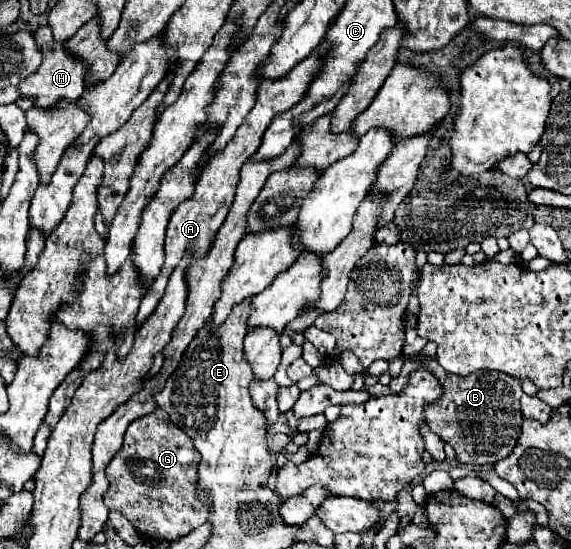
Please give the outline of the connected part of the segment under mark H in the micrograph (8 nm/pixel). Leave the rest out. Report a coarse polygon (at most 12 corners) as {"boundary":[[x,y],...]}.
{"boundary":[[48,25],[34,33],[42,65],[18,85],[38,109],[84,93],[86,67]]}

